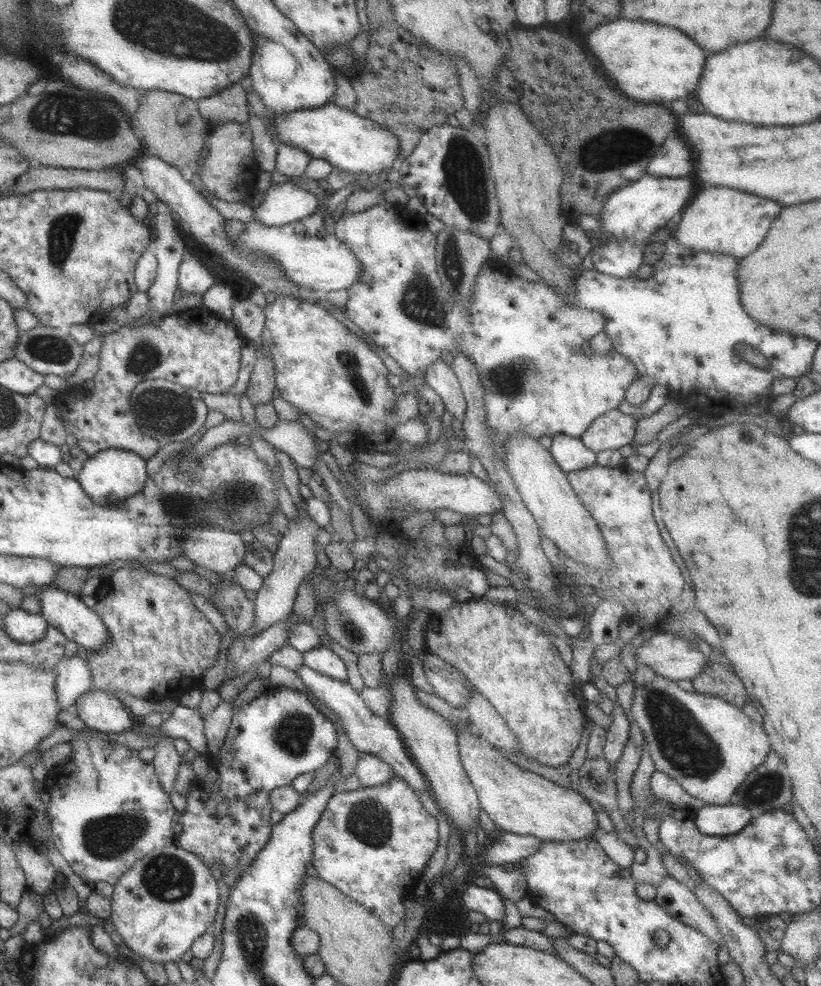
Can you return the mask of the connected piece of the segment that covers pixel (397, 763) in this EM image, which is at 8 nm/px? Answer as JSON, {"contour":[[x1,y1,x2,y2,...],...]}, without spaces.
{"contour":[[304,664,295,673,320,702,324,702,326,706,329,706,339,716,343,722,344,730,352,742,352,747,355,747,361,755,370,753,379,756,394,769,396,777,404,779,416,792,432,795,429,782,427,782,424,773,416,766,410,752,406,749,400,732,396,730,396,727,388,717,374,714,366,706,361,694,352,688,348,681,332,678]]}

